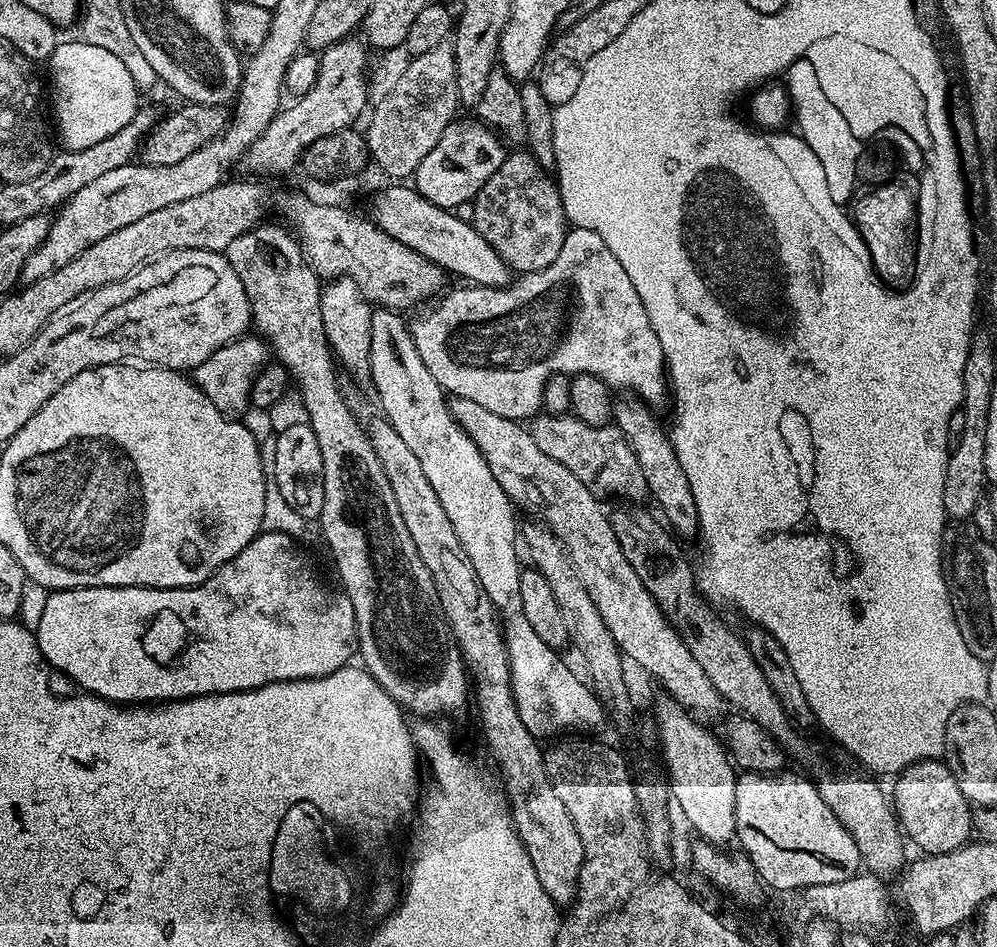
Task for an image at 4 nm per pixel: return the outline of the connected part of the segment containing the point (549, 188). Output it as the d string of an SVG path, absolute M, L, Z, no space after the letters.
M516 150L513 156L512 153L505 155L502 166L498 166L498 170L486 178L486 186L478 190L475 200L471 201L471 208L470 223L476 227L478 234L482 234L482 238L486 238L486 242L490 242L490 246L494 246L494 250L498 250L500 257L516 274L537 272L550 266L550 262L558 258L558 250L562 250L562 242L570 227L564 217L559 183L553 173L542 167L527 150Z

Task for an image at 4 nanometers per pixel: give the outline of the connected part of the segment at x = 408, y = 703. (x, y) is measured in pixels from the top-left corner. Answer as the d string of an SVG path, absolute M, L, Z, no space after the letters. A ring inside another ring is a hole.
M252 238L230 242L226 255L246 290L255 331L287 370L295 391L305 404L307 424L314 430L314 438L318 438L318 450L322 450L320 480L324 483L324 501L318 525L332 551L332 560L340 575L339 587L350 598L350 606L354 606L358 656L364 659L362 664L367 672L401 709L417 712L420 718L444 718L440 716L447 712L460 712L470 704L470 677L438 602L434 578L430 578L430 570L426 570L422 558L418 558L414 538L410 538L410 530L406 530L406 522L402 522L402 514L398 514L398 502L394 502L394 490L390 490L390 482L386 482L386 470L382 470L382 462L378 462L370 438L366 438L344 401L344 388L336 377L334 353L322 326L321 277L304 262L300 262L296 272L284 272L279 258L262 241L248 239Z

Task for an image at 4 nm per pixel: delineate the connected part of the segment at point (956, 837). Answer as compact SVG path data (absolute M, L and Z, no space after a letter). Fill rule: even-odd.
M943 759L919 760L895 777L896 789L891 789L896 819L907 839L912 840L929 856L941 856L969 843L973 835L973 805L958 790L958 782Z

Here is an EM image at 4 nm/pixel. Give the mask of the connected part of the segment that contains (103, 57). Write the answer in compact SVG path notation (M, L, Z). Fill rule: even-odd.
M82 38L57 43L56 49L46 61L48 76L52 79L52 104L56 107L56 128L60 131L60 140L69 152L86 150L86 146L94 146L94 142L102 142L102 138L110 138L122 130L134 118L141 103L141 93L136 83L130 78L130 72L110 50L102 50L102 46L90 46Z

